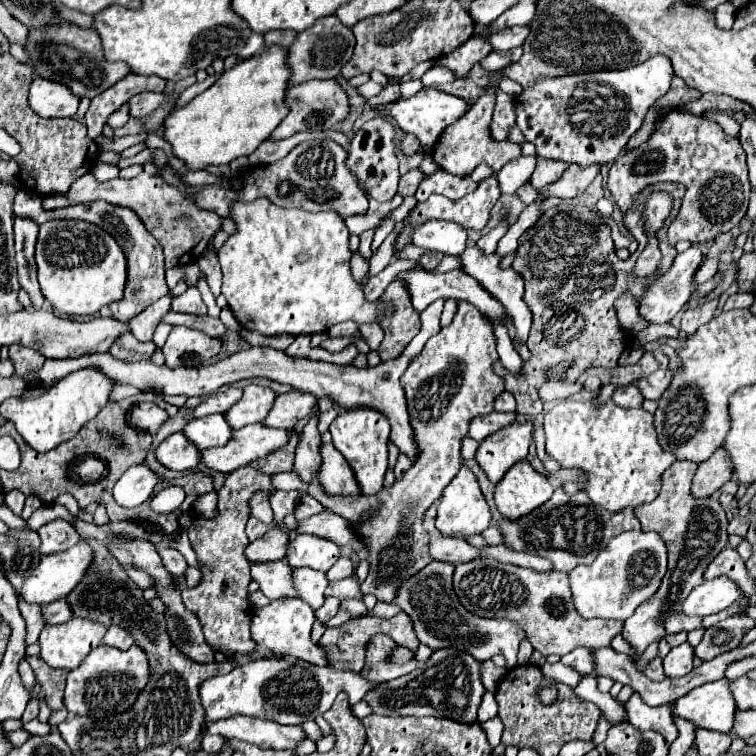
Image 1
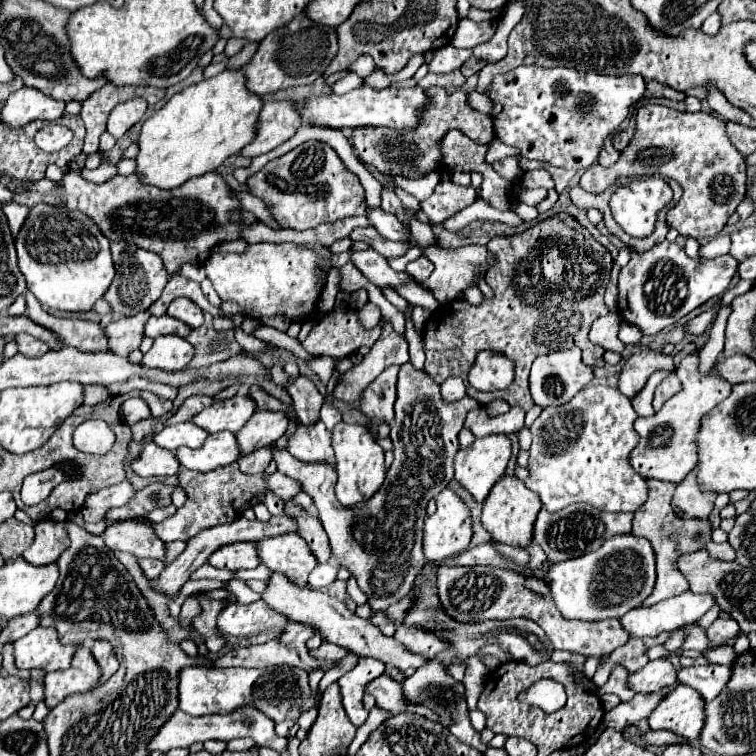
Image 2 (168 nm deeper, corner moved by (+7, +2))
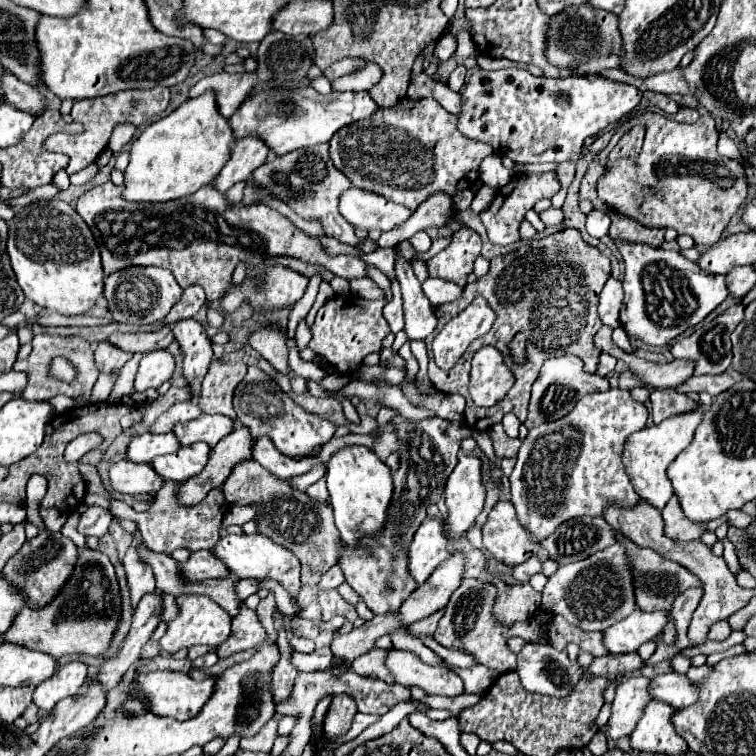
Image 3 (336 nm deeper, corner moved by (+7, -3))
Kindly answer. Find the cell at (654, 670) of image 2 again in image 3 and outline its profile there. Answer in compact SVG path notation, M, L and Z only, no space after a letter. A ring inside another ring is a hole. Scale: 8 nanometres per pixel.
M642 674L630 676L624 680L618 690L616 698L612 700L612 714L608 718L608 730L606 730L606 740L620 740L622 736L628 736L638 718L642 716L644 706L650 702L648 696L648 684L650 680L644 678Z

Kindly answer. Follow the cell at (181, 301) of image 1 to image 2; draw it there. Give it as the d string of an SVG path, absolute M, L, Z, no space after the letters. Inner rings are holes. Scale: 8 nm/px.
M178 297L178 299L174 299L174 301L170 303L170 307L168 307L168 315L180 319L182 323L186 323L186 325L190 325L190 327L194 327L194 329L204 323L204 313L202 313L202 309L200 309L192 299L188 299L188 297Z

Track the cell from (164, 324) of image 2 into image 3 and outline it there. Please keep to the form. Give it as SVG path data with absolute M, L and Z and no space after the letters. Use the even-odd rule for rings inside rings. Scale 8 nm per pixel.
M164 328L160 332L150 332L150 334L120 334L120 332L116 332L116 334L110 334L106 340L120 350L146 354L152 350L166 348L174 340L174 336L172 336L170 328Z

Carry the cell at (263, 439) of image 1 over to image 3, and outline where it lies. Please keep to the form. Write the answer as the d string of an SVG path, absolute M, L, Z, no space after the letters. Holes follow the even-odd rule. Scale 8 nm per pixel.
M196 442L190 446L180 446L172 454L154 458L150 466L162 480L182 482L186 478L192 478L206 466L208 454L210 454L210 446L206 442Z

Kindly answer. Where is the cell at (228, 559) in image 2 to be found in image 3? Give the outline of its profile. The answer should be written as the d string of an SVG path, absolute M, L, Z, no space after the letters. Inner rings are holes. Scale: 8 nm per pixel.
M196 550L190 554L190 558L180 564L182 580L186 582L202 582L208 578L226 578L230 572L226 566L210 552L210 550Z

